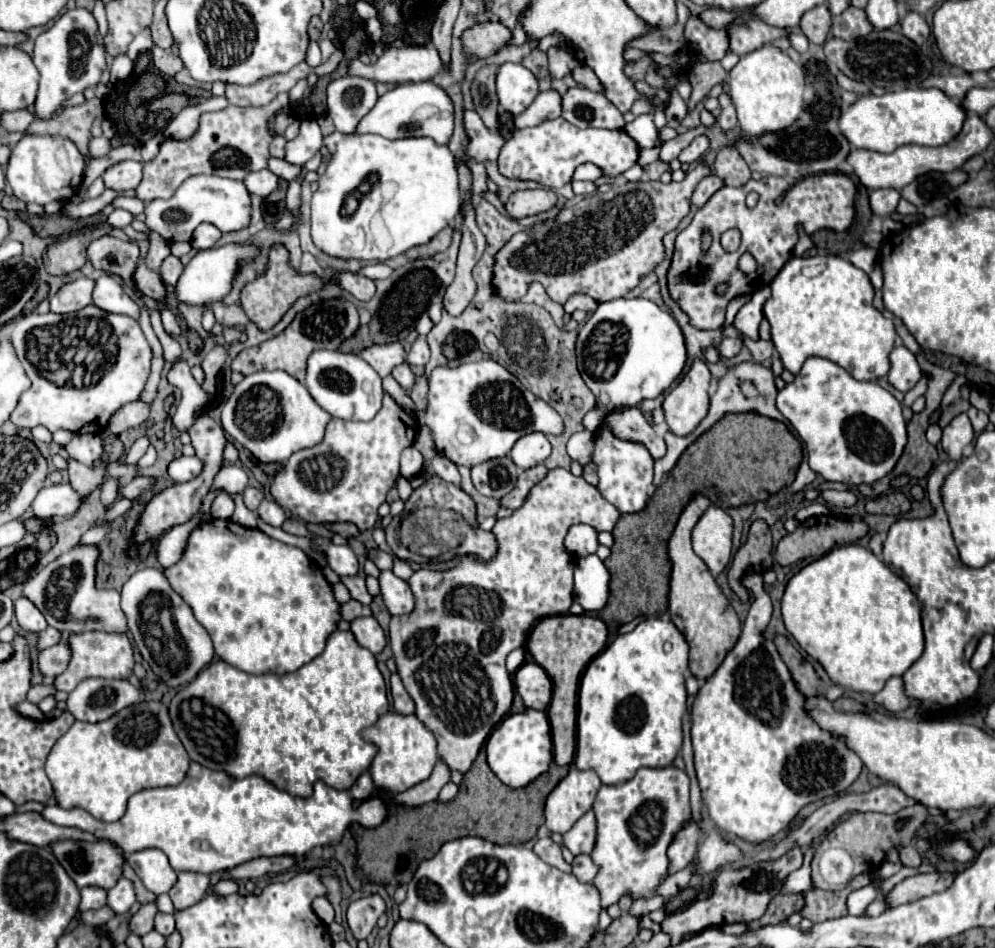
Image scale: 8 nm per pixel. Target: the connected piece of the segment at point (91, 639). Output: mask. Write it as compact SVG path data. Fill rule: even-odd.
M92 630L92 632L72 634L68 638L68 646L70 646L70 662L68 662L68 668L54 678L54 688L56 690L72 692L82 680L92 678L92 676L128 678L132 674L134 652L132 652L132 644L130 644L128 636L122 634L122 632L98 632L98 630Z

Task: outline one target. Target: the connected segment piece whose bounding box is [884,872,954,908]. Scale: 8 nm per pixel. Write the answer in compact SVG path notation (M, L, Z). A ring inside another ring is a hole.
M918 874L918 876L910 876L906 880L902 880L900 884L896 884L884 898L886 908L894 908L900 904L908 904L914 900L920 900L924 896L936 894L936 892L944 892L946 888L950 888L954 876L952 874Z

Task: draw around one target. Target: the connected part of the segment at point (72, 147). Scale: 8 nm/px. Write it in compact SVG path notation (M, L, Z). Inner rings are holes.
M22 136L22 140L12 148L8 168L6 168L6 182L10 184L10 188L18 200L44 206L54 200L58 200L58 202L70 200L82 184L82 172L84 172L82 154L78 152L76 144L70 138L64 138L64 136Z

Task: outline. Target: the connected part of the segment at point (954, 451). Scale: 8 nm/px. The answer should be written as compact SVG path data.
M958 414L942 432L942 448L950 458L962 458L964 446L974 440L974 430L966 414Z

